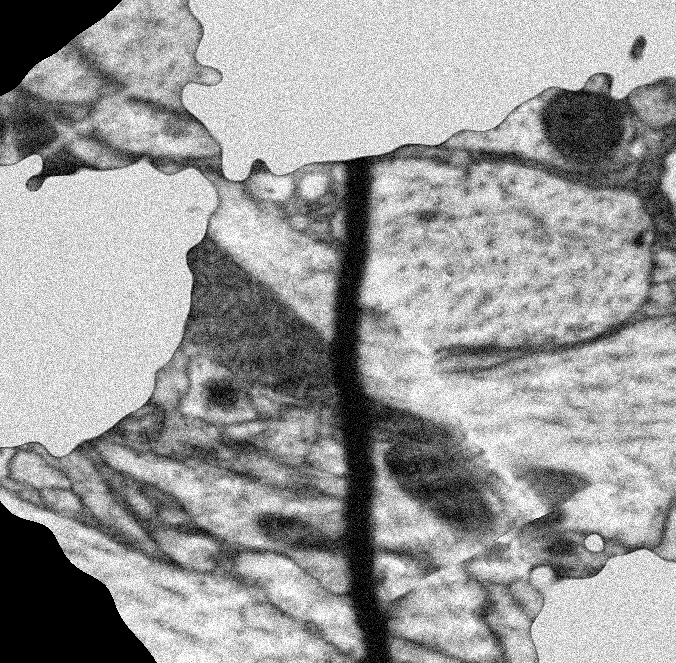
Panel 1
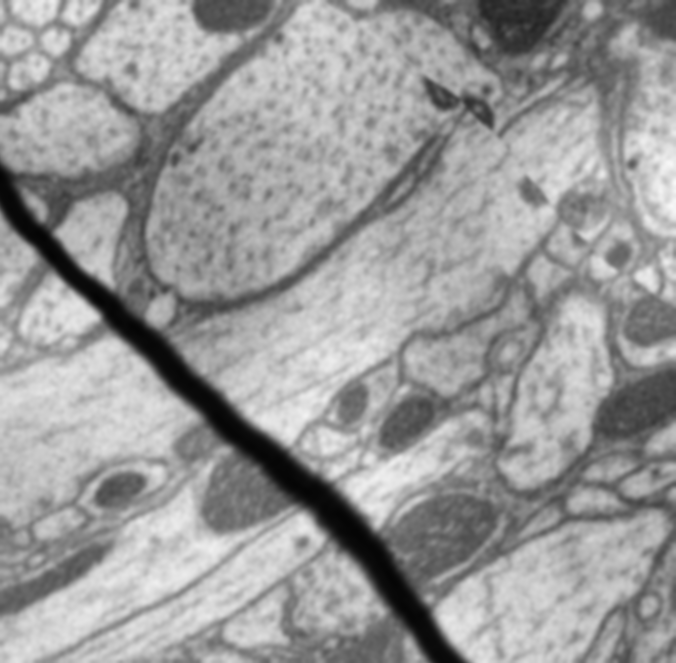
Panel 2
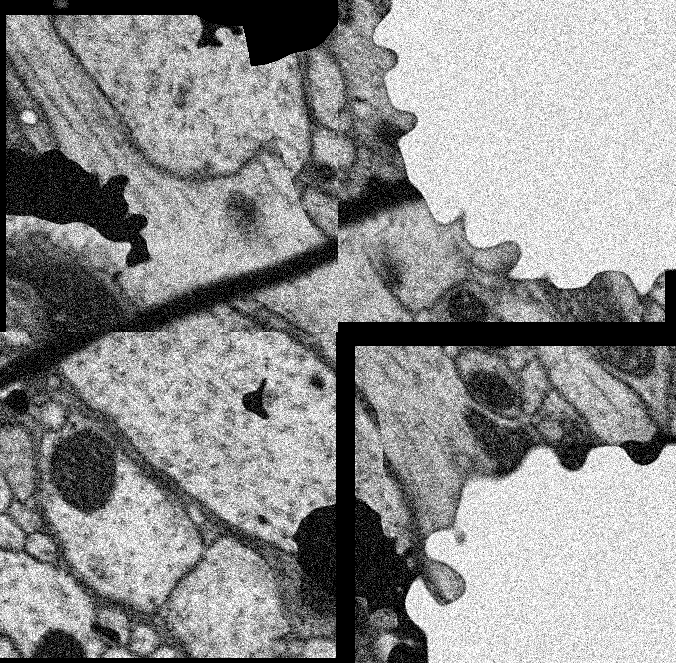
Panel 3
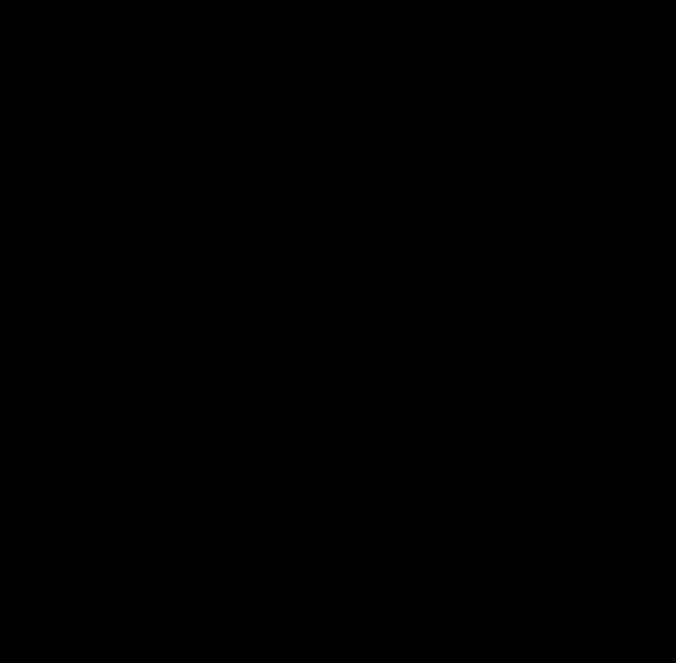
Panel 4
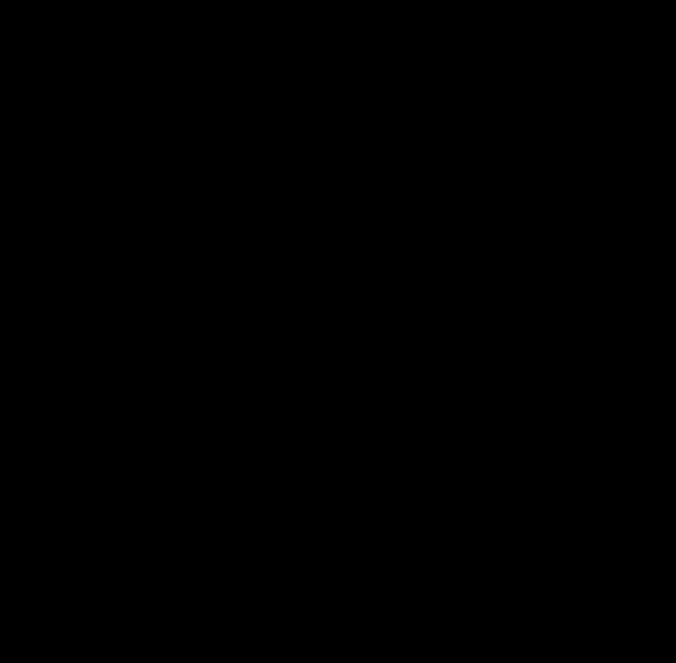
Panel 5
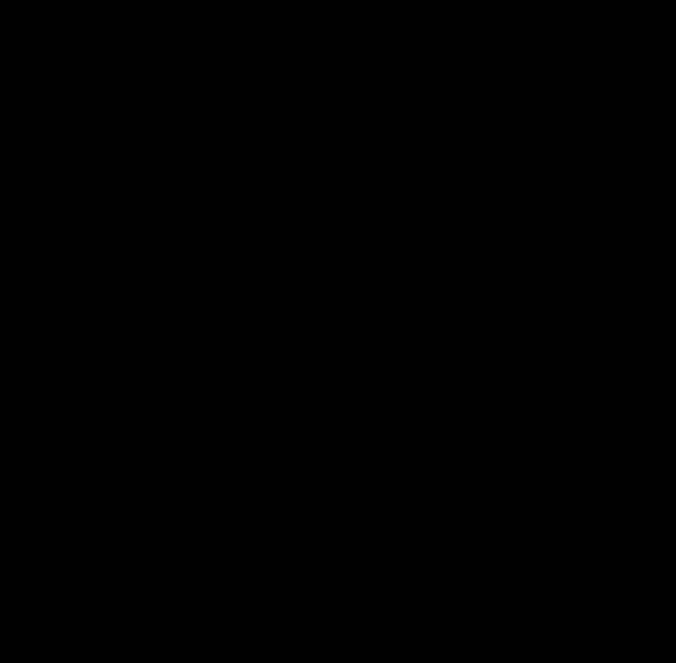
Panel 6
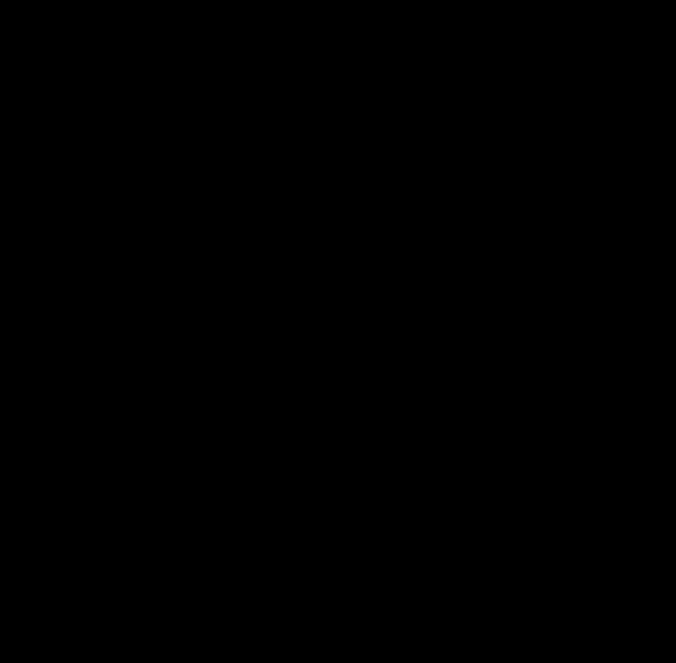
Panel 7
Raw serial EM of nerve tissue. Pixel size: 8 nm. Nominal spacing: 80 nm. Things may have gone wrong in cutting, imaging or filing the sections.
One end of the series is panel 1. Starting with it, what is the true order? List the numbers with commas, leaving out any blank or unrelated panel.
1, 3, 2

